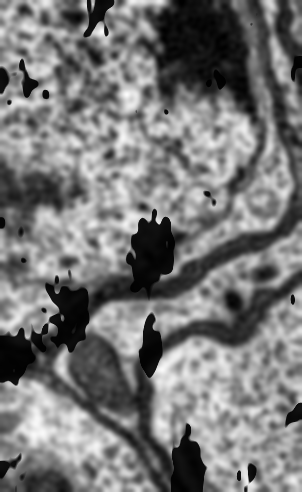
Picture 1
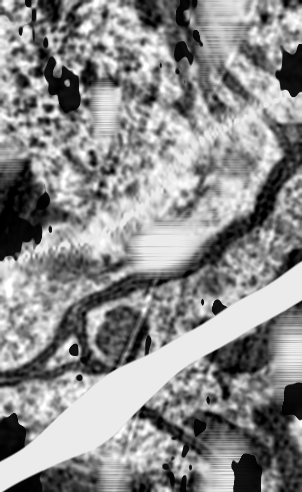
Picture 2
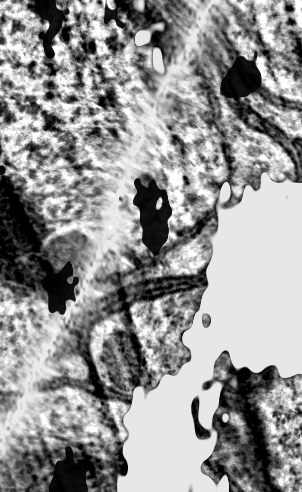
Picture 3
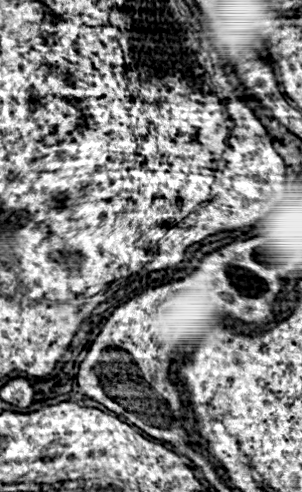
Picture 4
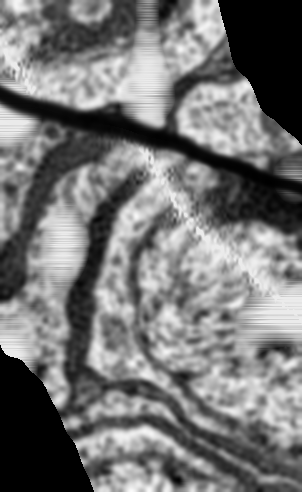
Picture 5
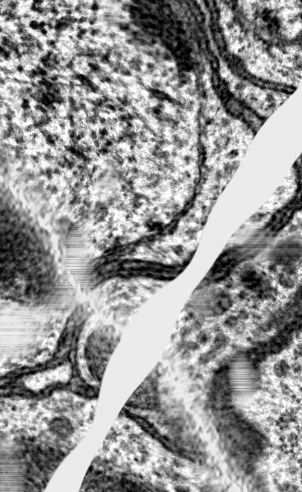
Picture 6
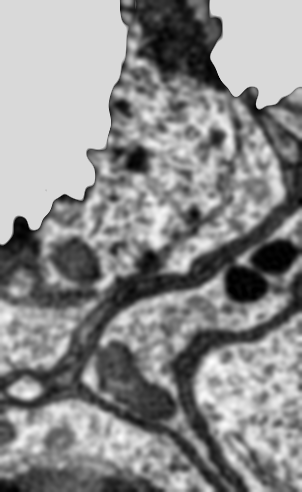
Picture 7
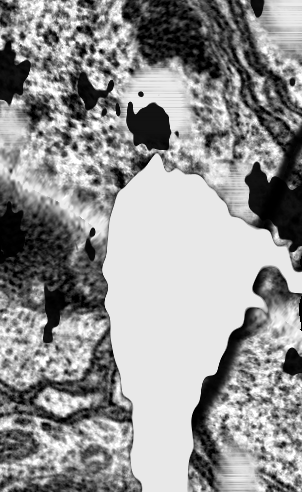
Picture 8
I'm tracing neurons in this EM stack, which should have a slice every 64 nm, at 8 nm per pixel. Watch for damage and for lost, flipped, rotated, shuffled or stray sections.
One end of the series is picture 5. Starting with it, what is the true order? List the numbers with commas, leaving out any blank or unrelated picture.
5, 2, 3, 6, 8, 7, 4, 1

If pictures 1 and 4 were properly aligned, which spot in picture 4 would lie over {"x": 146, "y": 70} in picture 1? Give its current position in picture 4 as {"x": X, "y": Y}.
{"x": 117, "y": 78}

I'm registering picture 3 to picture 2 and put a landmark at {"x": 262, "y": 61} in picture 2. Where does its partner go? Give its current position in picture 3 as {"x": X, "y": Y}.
{"x": 274, "y": 60}

